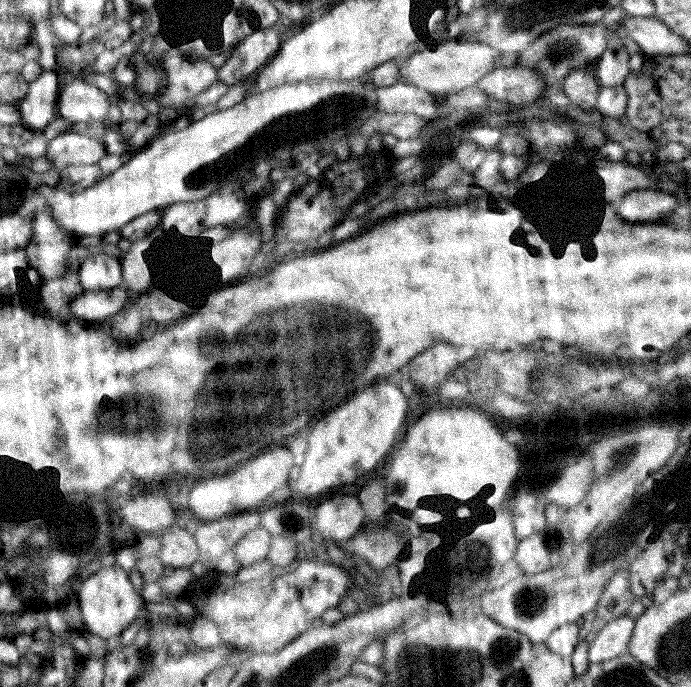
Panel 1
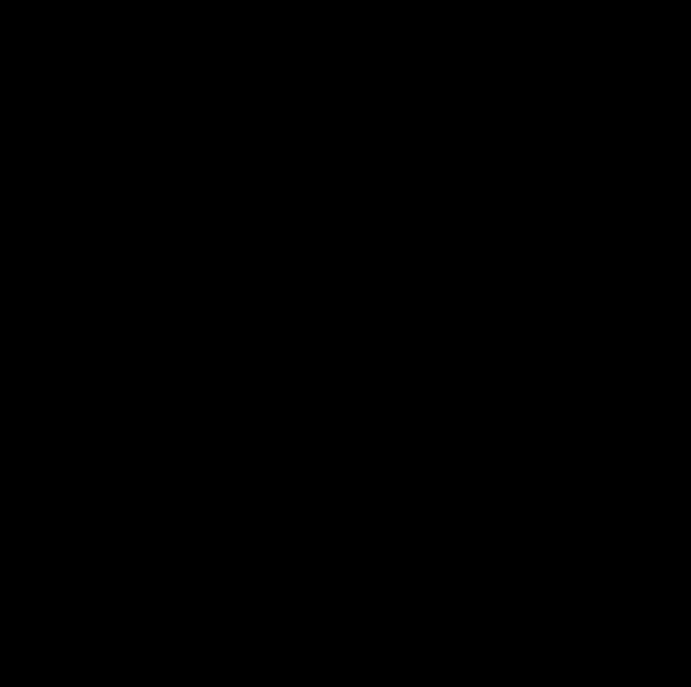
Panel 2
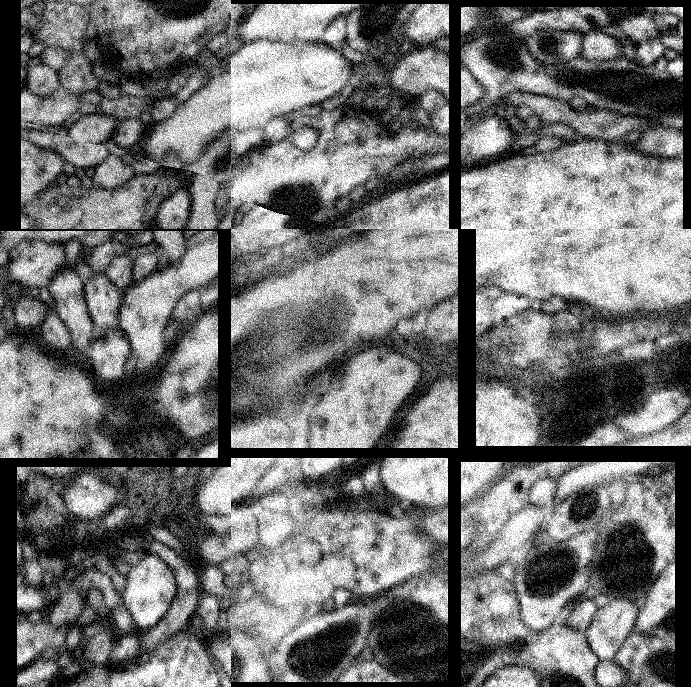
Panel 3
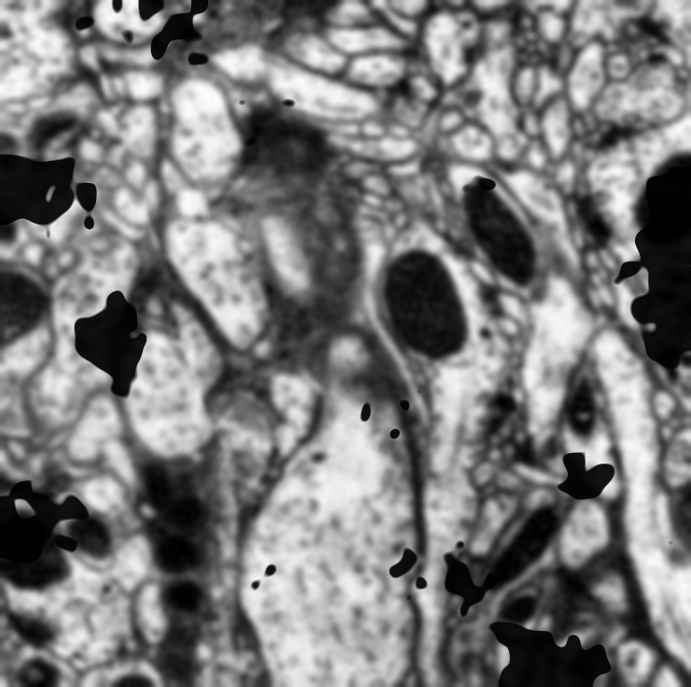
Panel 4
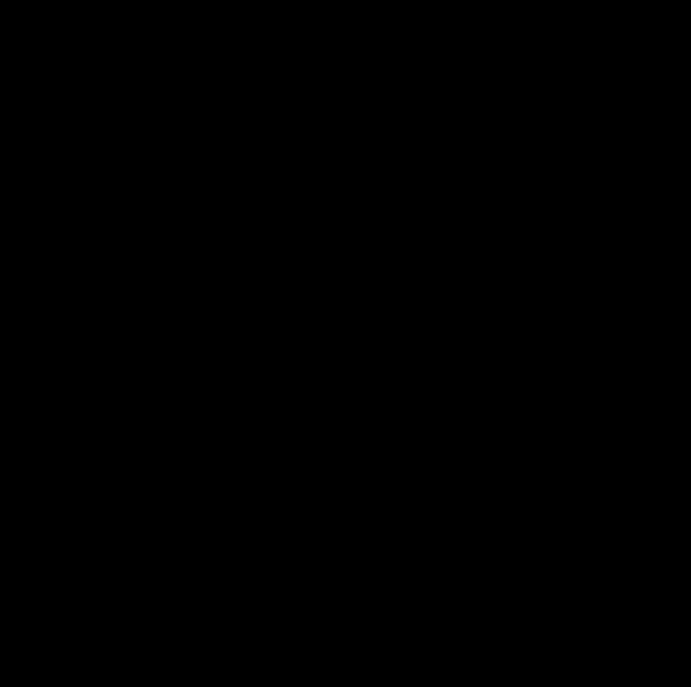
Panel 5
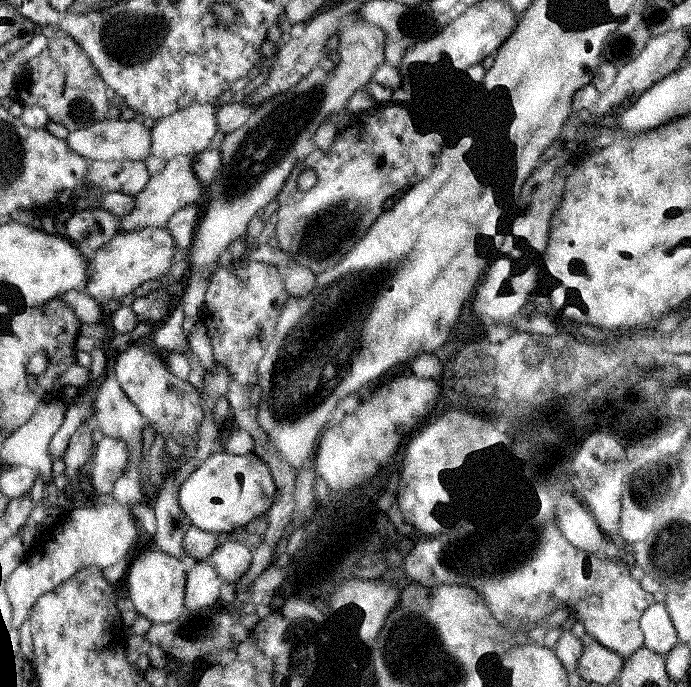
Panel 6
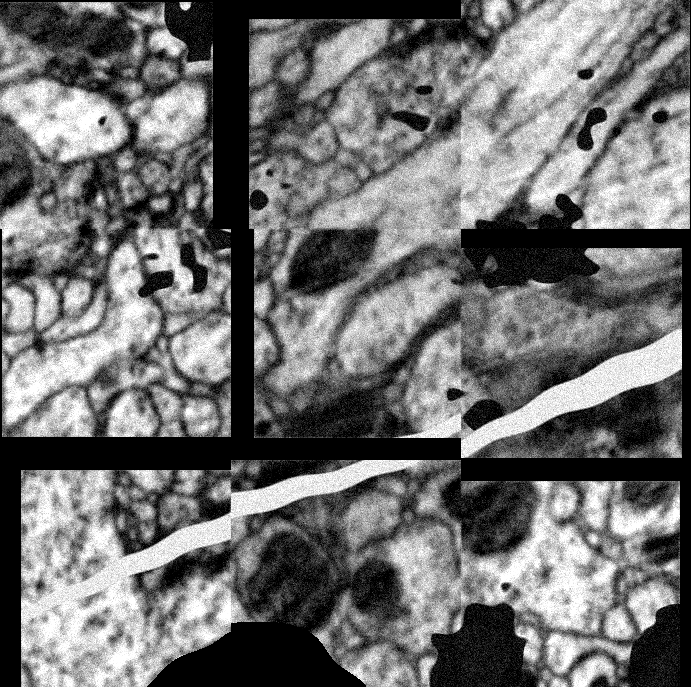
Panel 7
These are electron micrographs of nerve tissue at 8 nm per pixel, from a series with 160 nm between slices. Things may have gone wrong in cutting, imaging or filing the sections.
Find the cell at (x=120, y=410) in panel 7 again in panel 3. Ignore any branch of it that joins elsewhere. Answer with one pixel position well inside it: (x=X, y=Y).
(x=150, y=589)

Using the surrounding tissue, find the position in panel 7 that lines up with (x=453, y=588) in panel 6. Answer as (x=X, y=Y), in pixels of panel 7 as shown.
(x=438, y=530)

